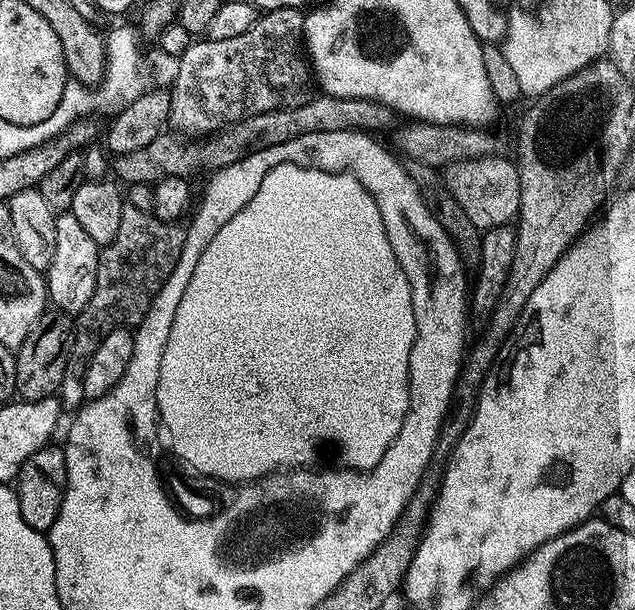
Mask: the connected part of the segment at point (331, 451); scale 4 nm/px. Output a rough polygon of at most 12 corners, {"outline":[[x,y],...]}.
{"outline":[[354,177],[206,245],[156,414],[220,479],[368,471],[410,281]]}

